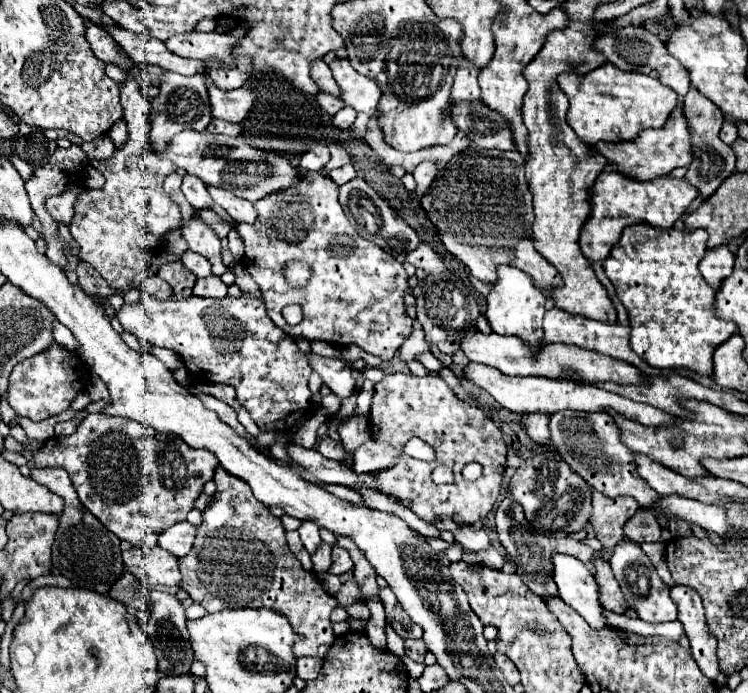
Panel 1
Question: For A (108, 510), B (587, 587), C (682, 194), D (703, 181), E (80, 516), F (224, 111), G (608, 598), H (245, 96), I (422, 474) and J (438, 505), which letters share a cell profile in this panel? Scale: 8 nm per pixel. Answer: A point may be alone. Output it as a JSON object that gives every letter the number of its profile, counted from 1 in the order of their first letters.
{"A":1,"B":2,"C":3,"D":4,"E":5,"F":6,"G":7,"H":6,"I":8,"J":8}

